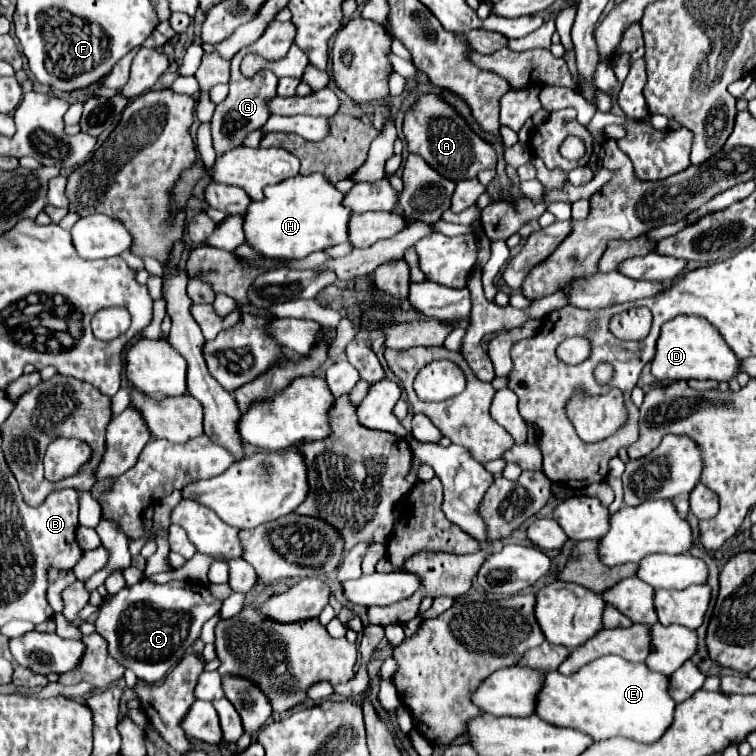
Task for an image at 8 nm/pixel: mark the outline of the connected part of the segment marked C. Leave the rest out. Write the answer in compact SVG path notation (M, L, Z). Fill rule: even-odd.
M140 581L130 589L120 589L96 619L96 631L108 641L108 653L126 669L134 671L146 683L158 683L184 657L186 649L200 637L202 625L220 611L222 603L214 599L206 585L190 581L154 583Z

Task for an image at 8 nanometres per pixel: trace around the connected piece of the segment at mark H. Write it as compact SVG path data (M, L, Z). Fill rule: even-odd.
M320 173L296 175L264 189L262 201L252 201L244 215L246 243L254 251L272 259L304 259L314 251L348 241L350 209L342 207L342 197Z

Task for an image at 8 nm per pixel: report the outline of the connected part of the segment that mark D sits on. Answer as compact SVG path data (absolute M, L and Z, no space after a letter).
M680 315L662 325L662 333L656 343L656 355L652 359L652 375L662 381L678 379L716 379L730 381L738 373L740 359L730 351L720 333L704 319L694 315Z

